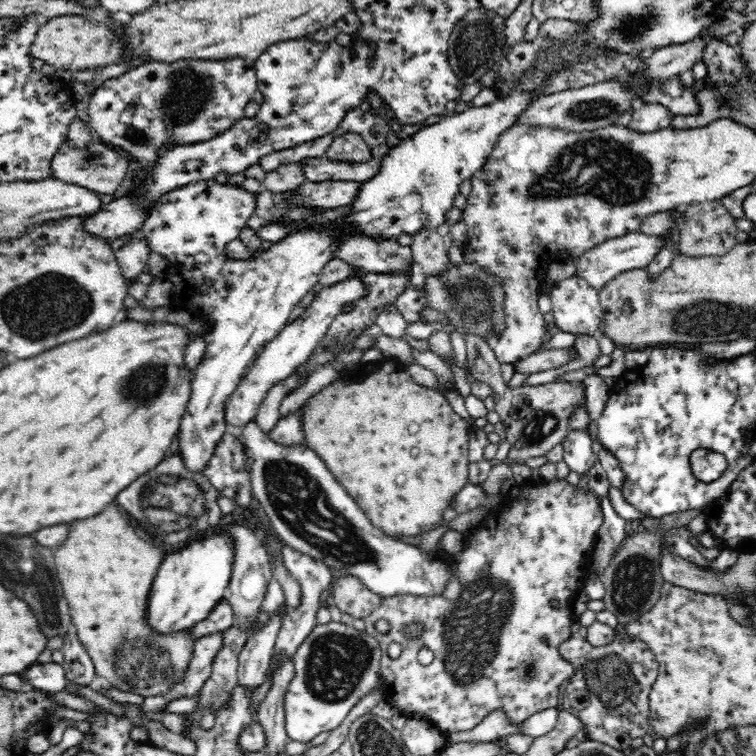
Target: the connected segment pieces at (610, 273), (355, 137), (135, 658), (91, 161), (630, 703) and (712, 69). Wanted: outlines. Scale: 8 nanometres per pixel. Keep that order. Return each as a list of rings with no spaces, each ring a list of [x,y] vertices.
[[[639,231],[626,234],[618,238],[601,242],[598,246],[587,250],[576,262],[576,275],[583,278],[588,285],[596,290],[603,287],[614,278],[616,274],[636,269],[646,269],[654,257],[667,245],[668,235],[646,235]]]
[[[345,133],[334,137],[332,144],[328,146],[329,150],[324,158],[331,162],[342,162],[343,164],[364,164],[373,158],[373,151],[367,145],[367,142],[356,133]]]
[[[110,504],[104,512],[92,518],[76,520],[70,528],[70,536],[62,546],[58,546],[54,558],[60,584],[72,606],[72,618],[78,626],[78,638],[92,660],[98,681],[144,699],[172,692],[173,686],[182,682],[186,676],[198,636],[194,635],[194,628],[192,632],[182,630],[178,633],[164,634],[148,626],[145,618],[148,594],[158,566],[164,558],[164,552],[152,542],[142,542],[128,518],[116,506]]]
[[[98,139],[90,143],[84,150],[75,150],[68,143],[64,143],[52,160],[51,177],[88,188],[100,195],[112,195],[122,184],[130,161],[131,159],[127,155]]]
[[[621,627],[616,632],[612,642],[605,646],[591,646],[587,638],[579,634],[560,644],[559,653],[564,661],[572,664],[574,675],[562,687],[558,709],[566,710],[582,721],[584,740],[624,750],[632,740],[652,731],[650,692],[658,680],[660,664],[646,643],[624,635]]]
[[[710,39],[704,47],[702,62],[706,64],[708,78],[715,84],[738,82],[744,73],[739,50],[720,39]]]

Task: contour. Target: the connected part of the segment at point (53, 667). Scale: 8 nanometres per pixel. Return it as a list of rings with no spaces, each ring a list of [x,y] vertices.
[[[32,664],[28,670],[24,670],[20,674],[20,678],[34,686],[36,691],[42,691],[46,694],[64,691],[64,685],[67,683],[65,678],[65,671],[60,664]]]

